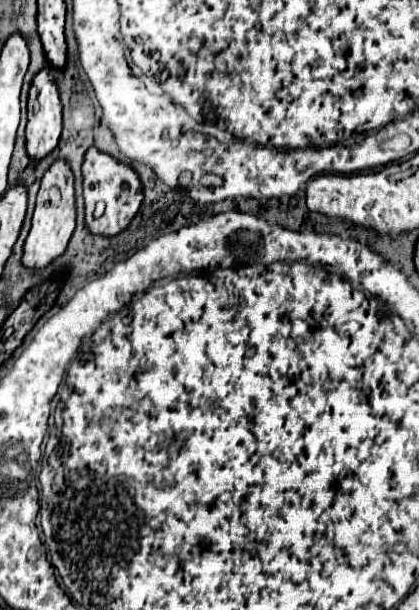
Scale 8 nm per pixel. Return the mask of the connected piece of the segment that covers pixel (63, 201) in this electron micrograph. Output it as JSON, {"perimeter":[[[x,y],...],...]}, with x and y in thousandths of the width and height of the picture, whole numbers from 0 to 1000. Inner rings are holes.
{"perimeter":[[[136,261],[103,287],[98,310],[88,316],[88,336],[74,362],[74,379],[60,395],[55,411],[55,434],[69,441],[103,441],[131,421],[141,421],[179,375],[179,307],[174,307],[174,284],[155,261]]]}

